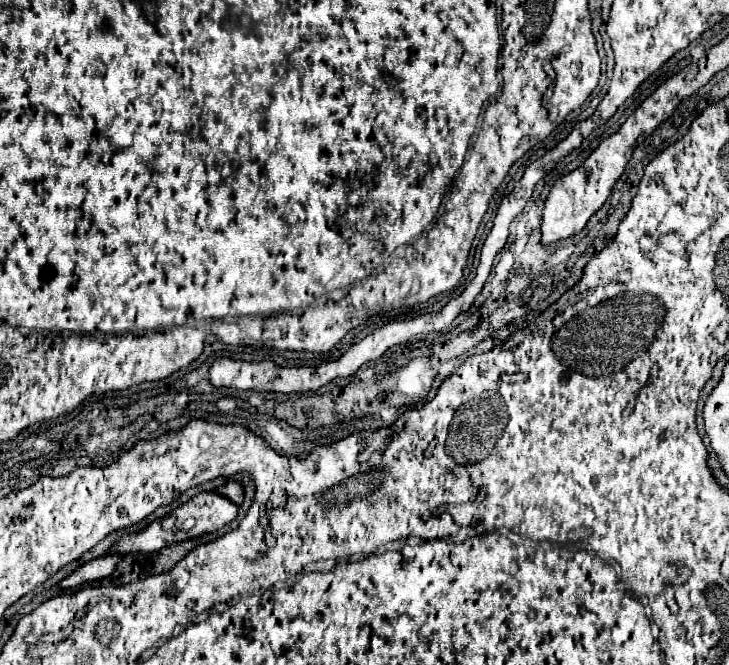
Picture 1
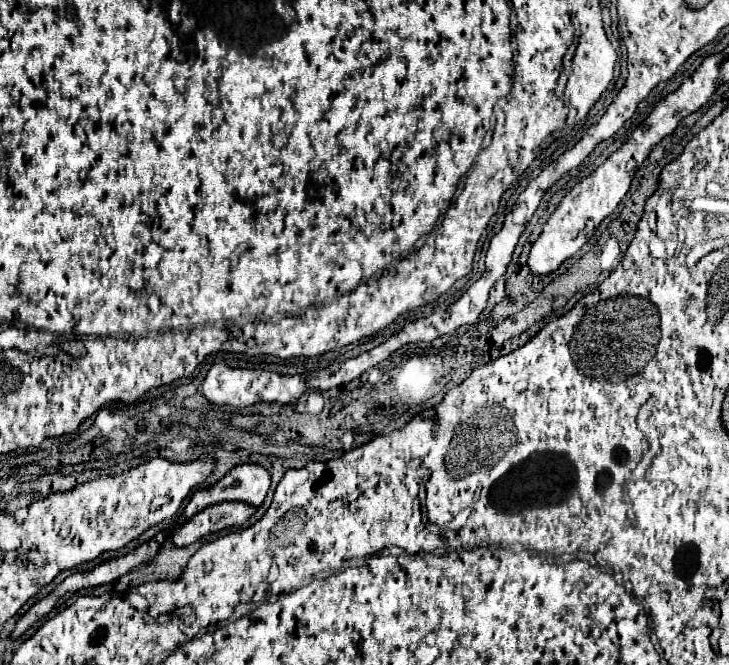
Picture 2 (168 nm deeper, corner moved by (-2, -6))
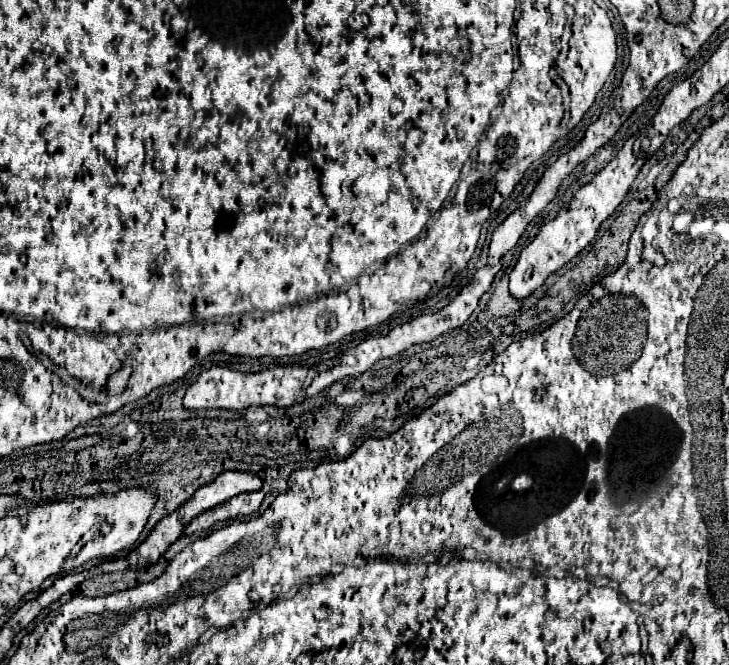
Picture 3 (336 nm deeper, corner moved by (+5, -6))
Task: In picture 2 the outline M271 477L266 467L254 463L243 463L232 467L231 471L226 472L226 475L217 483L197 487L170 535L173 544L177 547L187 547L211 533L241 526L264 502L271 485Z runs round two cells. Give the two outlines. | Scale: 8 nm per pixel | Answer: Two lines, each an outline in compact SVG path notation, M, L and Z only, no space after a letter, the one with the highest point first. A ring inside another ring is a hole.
M243 463L232 467L217 483L211 486L203 485L194 490L175 528L181 527L210 505L244 501L253 504L255 508L259 507L269 491L271 477L270 471L262 465Z
M227 501L218 503L217 505L210 505L209 507L203 509L203 511L197 513L197 515L193 516L181 527L175 528L170 535L170 539L172 539L173 544L177 547L187 547L211 533L217 533L230 527L233 528L235 526L241 526L255 512L255 506L244 501Z

